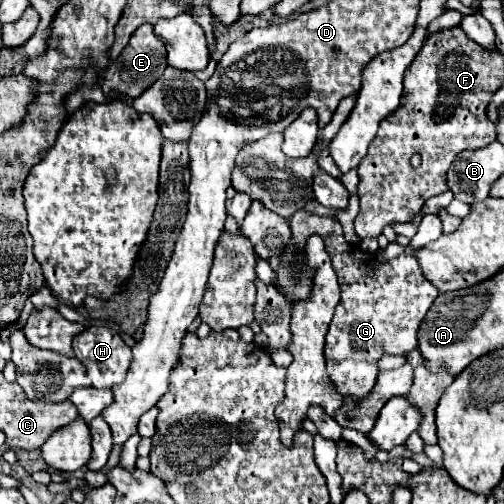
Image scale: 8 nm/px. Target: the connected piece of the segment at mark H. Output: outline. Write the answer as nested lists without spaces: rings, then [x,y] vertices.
[[[87,327],[73,339],[75,357],[81,359],[95,389],[109,389],[125,379],[131,349],[111,327]]]

